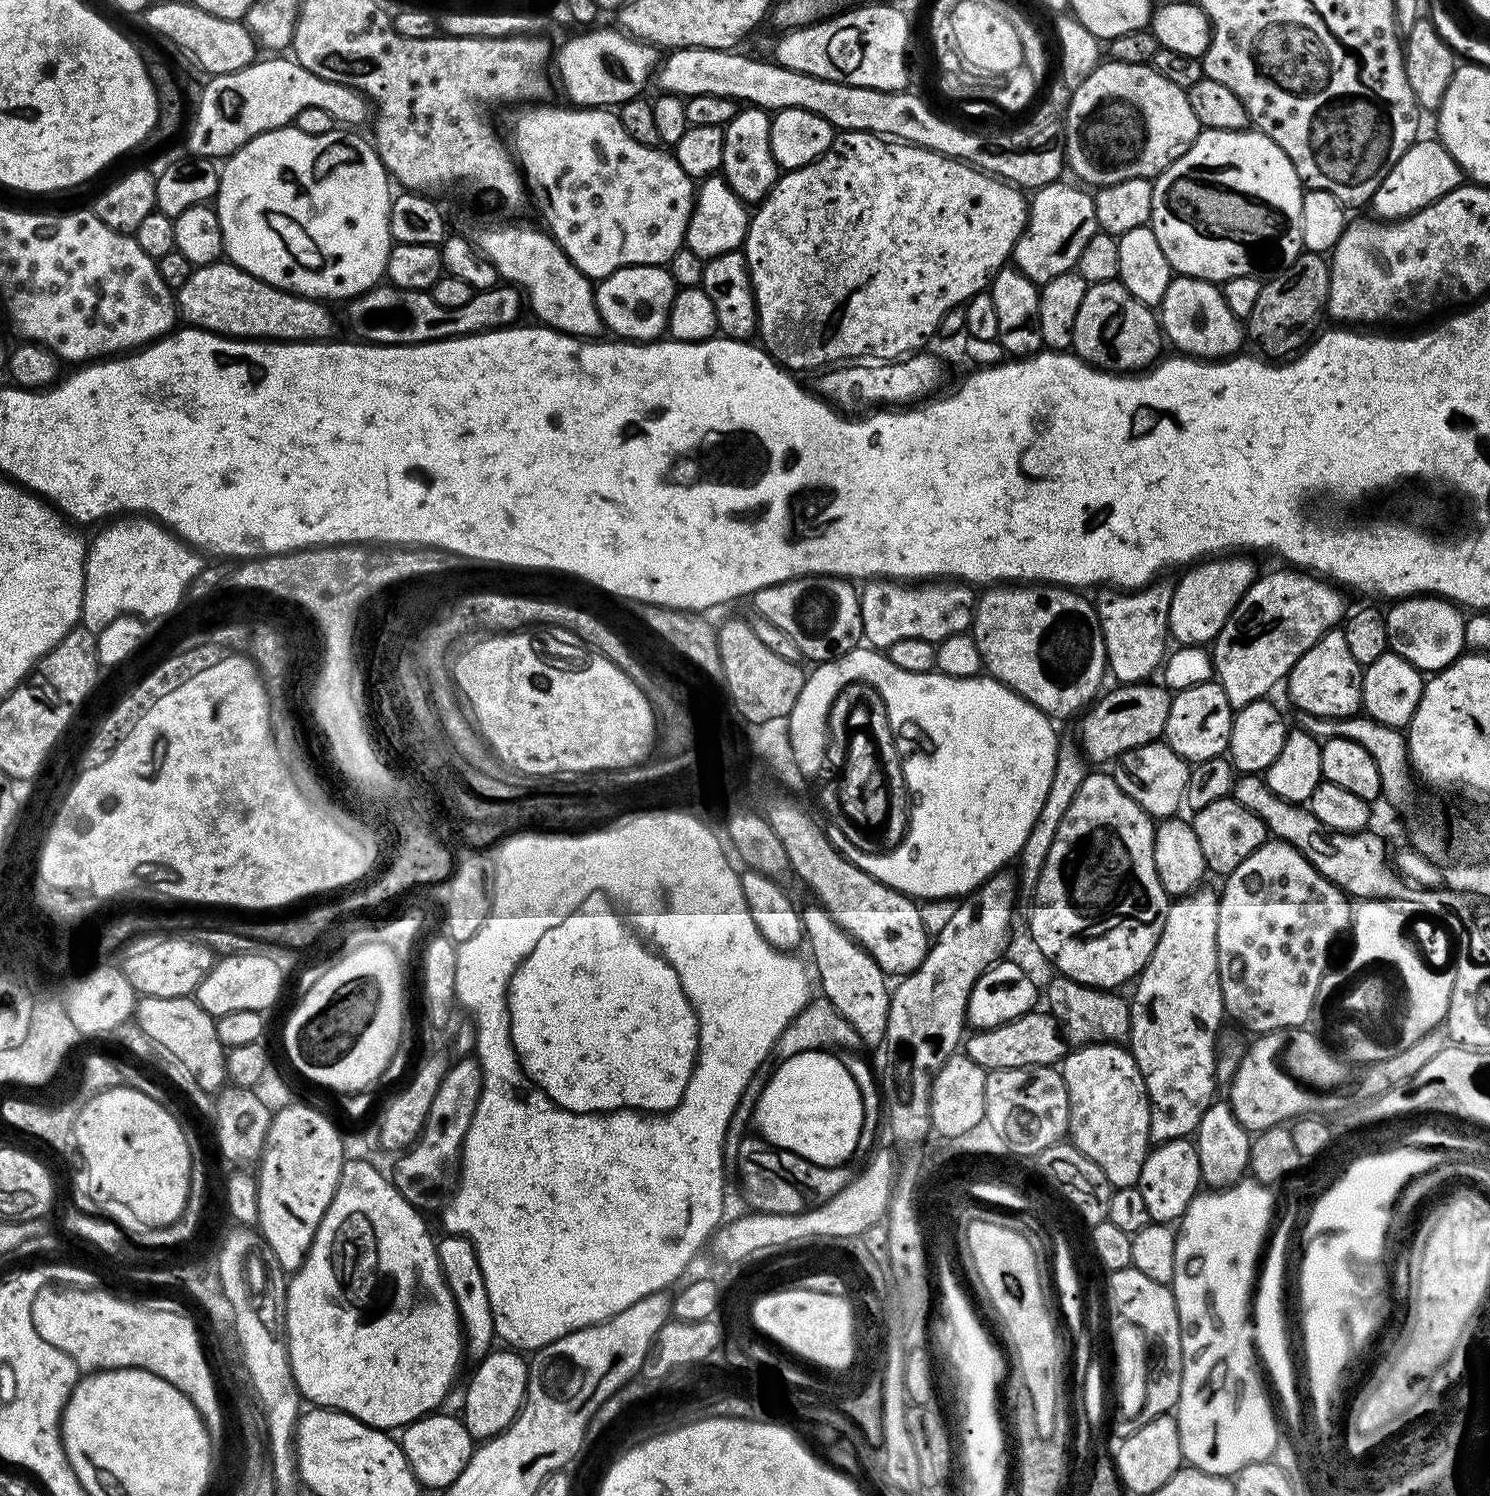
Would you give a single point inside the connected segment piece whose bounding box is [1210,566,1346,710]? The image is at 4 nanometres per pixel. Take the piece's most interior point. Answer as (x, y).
(1282, 614)

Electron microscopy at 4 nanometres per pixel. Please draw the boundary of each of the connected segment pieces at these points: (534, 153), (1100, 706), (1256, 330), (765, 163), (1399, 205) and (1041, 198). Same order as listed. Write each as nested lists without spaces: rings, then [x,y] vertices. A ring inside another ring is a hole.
[[[540,102],[535,106],[524,106],[519,109],[520,113],[512,120],[512,140],[510,148],[518,161],[522,175],[526,181],[527,191],[536,199],[540,212],[544,215],[547,231],[562,251],[570,258],[572,265],[584,276],[593,282],[599,282],[604,277],[614,274],[614,270],[628,268],[631,264],[655,264],[667,265],[674,258],[679,248],[685,247],[688,234],[688,223],[692,217],[694,203],[694,180],[693,177],[678,166],[675,155],[663,147],[652,147],[639,144],[626,132],[626,127],[620,121],[615,111],[603,108],[582,108],[579,106],[567,106],[568,108],[555,108],[552,102]]]
[[[1120,684],[1113,692],[1105,691],[1083,713],[1084,722],[1080,726],[1078,743],[1089,761],[1115,761],[1123,752],[1129,752],[1138,746],[1155,744],[1163,737],[1172,696],[1167,687],[1157,684]]]
[[[1305,250],[1301,252],[1300,257],[1290,267],[1281,272],[1277,272],[1275,276],[1271,277],[1261,287],[1260,293],[1258,294],[1258,302],[1254,302],[1254,310],[1246,318],[1246,332],[1247,335],[1248,332],[1252,335],[1253,342],[1261,348],[1259,351],[1265,357],[1284,358],[1289,354],[1295,353],[1297,350],[1303,349],[1309,343],[1310,337],[1313,335],[1312,327],[1315,326],[1320,312],[1322,316],[1328,302],[1329,271],[1329,261],[1321,253]]]
[[[755,106],[741,107],[736,116],[723,126],[724,145],[720,172],[730,190],[734,190],[737,198],[748,206],[759,205],[782,175],[782,169],[776,163],[770,146],[771,129],[772,116]]]
[[[1420,138],[1408,147],[1402,158],[1398,158],[1398,162],[1394,162],[1390,174],[1382,178],[1382,186],[1378,186],[1378,190],[1372,195],[1370,208],[1376,211],[1373,213],[1377,217],[1385,221],[1398,220],[1411,216],[1413,212],[1422,210],[1438,198],[1450,194],[1455,188],[1461,187],[1465,180],[1465,172],[1460,169],[1458,162],[1454,162],[1454,158],[1445,150],[1439,139]]]
[[[1064,183],[1035,189],[1033,196],[1036,197],[1030,200],[1028,223],[1012,249],[1011,259],[1015,267],[1037,286],[1044,285],[1058,274],[1073,271],[1079,265],[1082,250],[1086,250],[1086,242],[1090,242],[1098,231],[1093,197]]]

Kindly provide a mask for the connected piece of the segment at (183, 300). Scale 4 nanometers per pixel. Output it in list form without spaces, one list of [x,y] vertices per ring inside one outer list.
[[[231,262],[201,264],[192,270],[180,292],[178,288],[178,312],[191,327],[237,340],[258,340],[261,335],[271,335],[276,342],[324,342],[331,337],[328,335],[336,324],[328,304],[317,308],[315,304],[280,296],[257,284],[249,272]]]

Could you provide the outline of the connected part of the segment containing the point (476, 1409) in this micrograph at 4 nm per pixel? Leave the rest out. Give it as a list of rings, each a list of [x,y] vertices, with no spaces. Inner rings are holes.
[[[493,1350],[475,1365],[468,1389],[464,1392],[464,1413],[462,1419],[473,1441],[483,1442],[491,1436],[504,1432],[516,1420],[528,1394],[528,1365],[519,1351]]]

